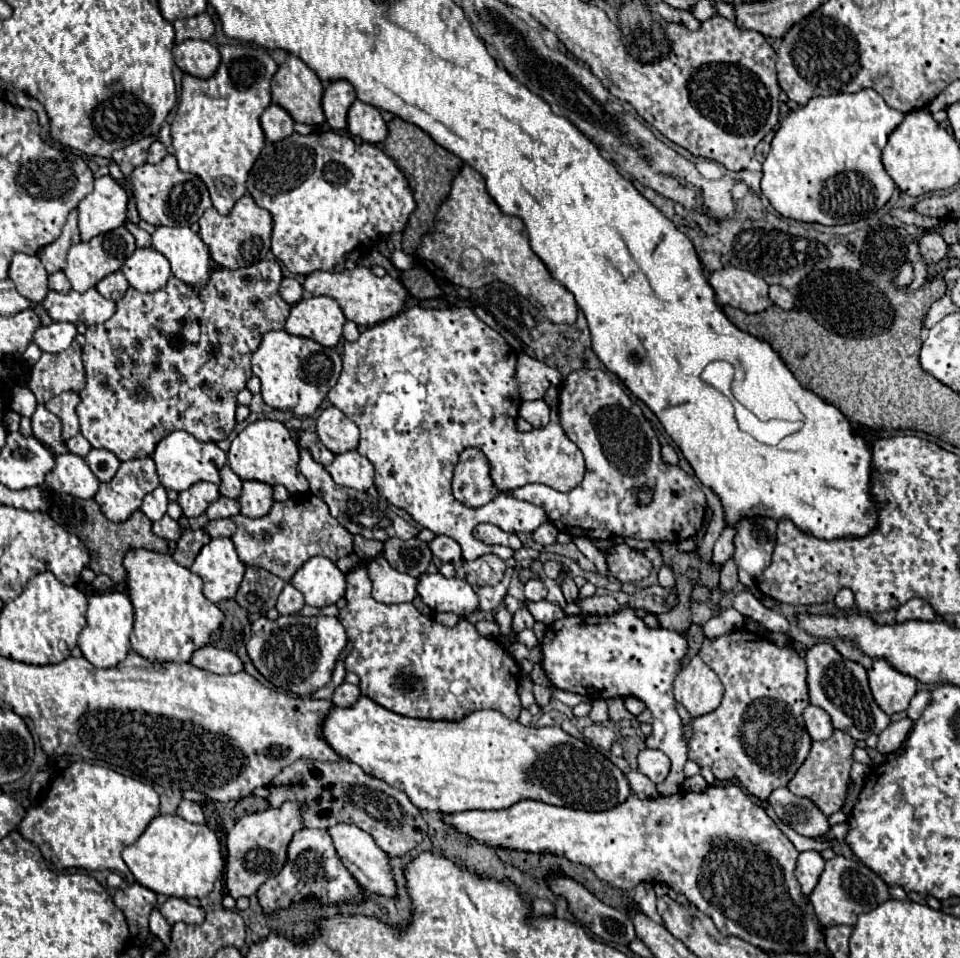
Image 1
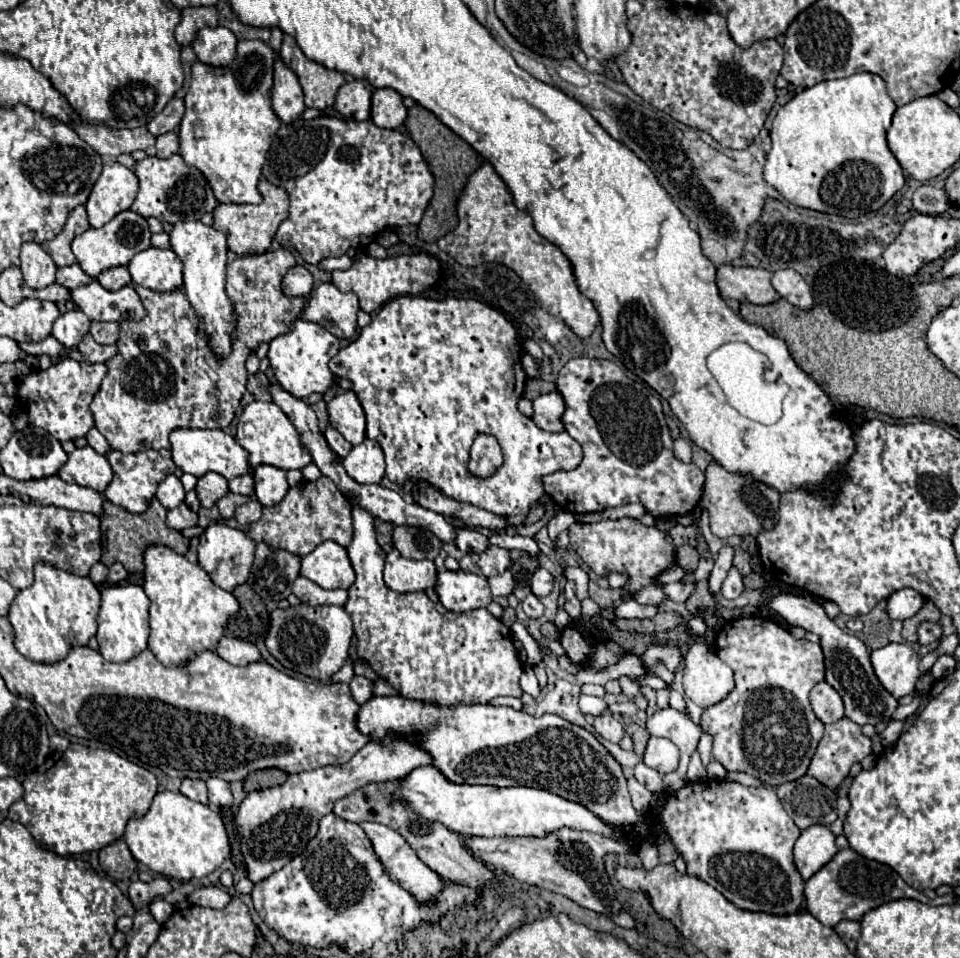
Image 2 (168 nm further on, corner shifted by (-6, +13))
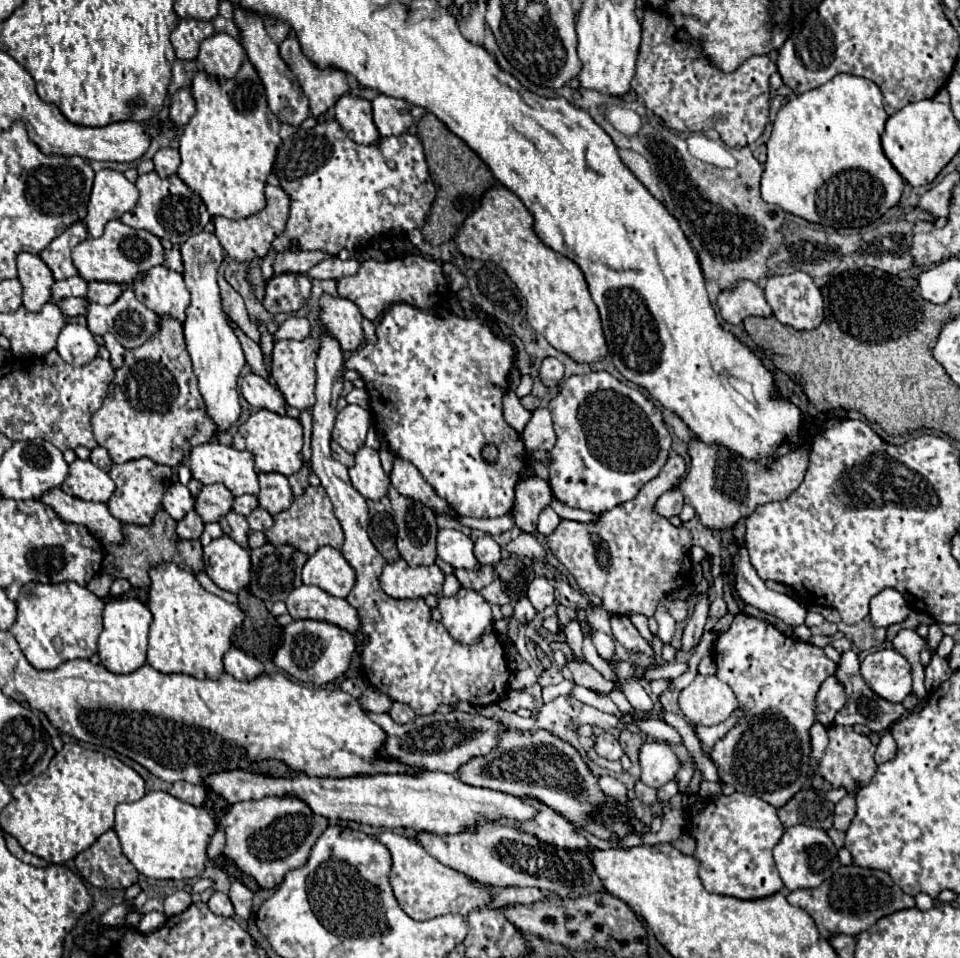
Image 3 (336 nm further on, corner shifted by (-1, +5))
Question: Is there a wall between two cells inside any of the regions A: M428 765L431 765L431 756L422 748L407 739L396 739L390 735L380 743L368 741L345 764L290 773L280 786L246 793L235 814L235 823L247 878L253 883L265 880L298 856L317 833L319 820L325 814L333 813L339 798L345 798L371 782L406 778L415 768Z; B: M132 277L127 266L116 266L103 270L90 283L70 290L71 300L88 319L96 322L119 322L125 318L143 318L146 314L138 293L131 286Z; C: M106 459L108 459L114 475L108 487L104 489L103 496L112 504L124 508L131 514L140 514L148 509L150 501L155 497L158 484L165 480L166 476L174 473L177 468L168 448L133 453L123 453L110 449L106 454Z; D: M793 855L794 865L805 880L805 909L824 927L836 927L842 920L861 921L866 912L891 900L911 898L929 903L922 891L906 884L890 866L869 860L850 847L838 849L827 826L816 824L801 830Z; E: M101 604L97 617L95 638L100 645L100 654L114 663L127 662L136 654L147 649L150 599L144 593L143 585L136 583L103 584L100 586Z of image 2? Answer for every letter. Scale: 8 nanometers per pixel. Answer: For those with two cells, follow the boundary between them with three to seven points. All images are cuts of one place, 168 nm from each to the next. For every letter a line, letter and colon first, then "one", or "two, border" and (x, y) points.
A: one
B: two, border (97, 279), (103, 287), (110, 290), (130, 285)
C: one
D: two, border (838, 849), (822, 866), (805, 881)
E: one

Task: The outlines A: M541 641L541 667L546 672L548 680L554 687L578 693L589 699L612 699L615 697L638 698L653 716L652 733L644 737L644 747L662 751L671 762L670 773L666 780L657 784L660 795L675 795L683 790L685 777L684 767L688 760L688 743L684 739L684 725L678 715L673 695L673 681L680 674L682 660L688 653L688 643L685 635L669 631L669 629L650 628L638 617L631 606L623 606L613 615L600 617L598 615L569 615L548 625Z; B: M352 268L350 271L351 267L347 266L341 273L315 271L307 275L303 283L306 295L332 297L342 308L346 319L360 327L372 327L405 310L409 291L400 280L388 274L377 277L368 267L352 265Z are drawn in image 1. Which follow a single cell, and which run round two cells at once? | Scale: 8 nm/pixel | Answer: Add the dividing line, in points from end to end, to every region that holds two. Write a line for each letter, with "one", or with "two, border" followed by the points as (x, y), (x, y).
A: one
B: one

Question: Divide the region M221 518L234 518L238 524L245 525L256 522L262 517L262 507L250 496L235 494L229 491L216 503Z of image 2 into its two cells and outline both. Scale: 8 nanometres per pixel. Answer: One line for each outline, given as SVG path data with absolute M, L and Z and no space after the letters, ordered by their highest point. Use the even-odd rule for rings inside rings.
M229 491L226 496L222 496L216 503L217 508L220 510L221 518L232 518L235 508L241 504L250 502L252 497L242 494L235 494L235 492Z
M252 498L250 502L235 508L233 518L238 524L251 524L262 517L262 507L256 499Z

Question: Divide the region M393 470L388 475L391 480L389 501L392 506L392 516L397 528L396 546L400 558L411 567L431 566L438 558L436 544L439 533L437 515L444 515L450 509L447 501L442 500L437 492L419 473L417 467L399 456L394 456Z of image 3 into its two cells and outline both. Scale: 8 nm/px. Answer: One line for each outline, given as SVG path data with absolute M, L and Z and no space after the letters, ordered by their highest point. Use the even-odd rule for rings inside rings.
M394 456L393 470L388 475L391 480L391 485L398 492L413 500L419 500L435 510L436 514L444 515L446 510L450 509L447 501L442 500L437 492L430 486L429 483L419 473L417 467L407 460L399 456Z
M394 486L389 488L388 498L391 501L392 516L397 528L396 546L400 558L403 558L411 567L435 564L435 559L438 558L436 544L440 529L437 525L438 514L436 514L435 510L429 508L428 505L423 504L423 502L401 495Z

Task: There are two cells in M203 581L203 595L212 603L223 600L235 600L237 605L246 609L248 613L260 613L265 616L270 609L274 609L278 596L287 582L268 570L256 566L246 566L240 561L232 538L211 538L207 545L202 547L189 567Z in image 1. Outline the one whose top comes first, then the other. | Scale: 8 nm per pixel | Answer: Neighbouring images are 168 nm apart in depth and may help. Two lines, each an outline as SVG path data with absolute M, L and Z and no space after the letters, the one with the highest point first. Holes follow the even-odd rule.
M211 538L189 567L203 581L203 595L212 603L235 600L247 566L240 561L232 538Z
M247 566L243 581L236 592L235 602L248 613L265 616L274 609L278 596L287 582L268 570Z

